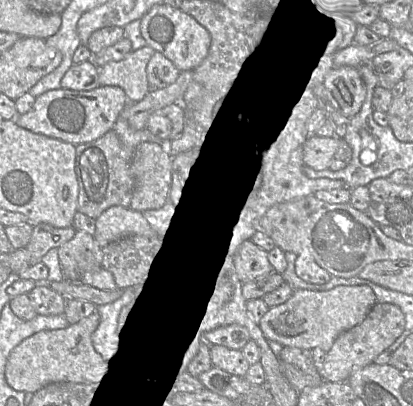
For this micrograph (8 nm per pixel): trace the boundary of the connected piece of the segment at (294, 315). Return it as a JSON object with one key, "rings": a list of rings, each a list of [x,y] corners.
{"rings":[[[339,285],[327,291],[295,289],[286,302],[270,307],[258,326],[267,341],[283,347],[309,350],[318,347],[328,352],[337,337],[360,324],[376,303],[376,296],[368,285]]]}

